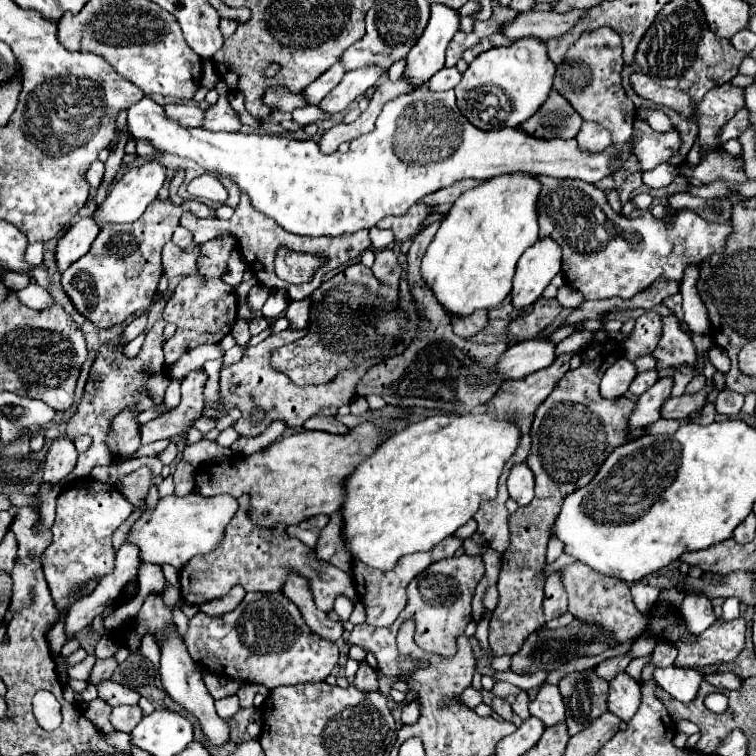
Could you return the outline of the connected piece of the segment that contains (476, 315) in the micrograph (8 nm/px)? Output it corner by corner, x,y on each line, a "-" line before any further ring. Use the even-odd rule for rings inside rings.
477,309
477,311
473,311
473,313
467,315
467,317
461,317
461,315
451,317
453,331
455,331
457,335
461,335
461,337
469,337
469,335
481,331
487,321
489,321
489,317
487,317
487,311
485,311
485,309

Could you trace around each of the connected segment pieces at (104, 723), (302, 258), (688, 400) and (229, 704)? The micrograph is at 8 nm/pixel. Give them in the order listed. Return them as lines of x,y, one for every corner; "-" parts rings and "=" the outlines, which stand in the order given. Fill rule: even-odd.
95,699
95,701
87,703
83,707
83,711
85,711
85,717
89,717
97,725
99,731
105,731
105,733
113,733
115,731
115,727
109,721
113,707
109,703
105,703
103,699
=
279,249
274,263
279,279
287,283
307,283
313,277
315,269
321,265
321,259
315,255
295,253
290,249
=
705,387
701,393
697,395
683,395
683,397
671,397
661,405
661,417
663,419
685,419
687,415
691,415
693,411
701,409
701,405
705,403
705,395
707,391
713,387
=
229,695
225,699
219,699
219,701
215,701
215,707
217,707
217,713
221,719
231,719
239,711
239,697

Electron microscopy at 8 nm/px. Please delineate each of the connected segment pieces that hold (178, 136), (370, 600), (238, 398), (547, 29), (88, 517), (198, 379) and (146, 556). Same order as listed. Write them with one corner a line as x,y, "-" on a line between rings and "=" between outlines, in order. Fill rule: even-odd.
415,89
413,93
409,95
401,95
397,97
395,101
389,101
385,107
383,107
383,113
381,117
377,119
375,123
375,131
371,131
369,135
361,135
357,139
351,141
351,149
347,153
331,153
331,155
325,155
319,151
319,145
317,141
309,139
309,141
297,141
297,139
287,139
287,137
277,137
277,135
257,135
257,133
211,133
211,131
205,131
205,129
185,129
185,127
179,127
177,123
173,123
171,119
165,119
165,113
163,113
163,107
159,103
155,103
151,97
143,97
141,101
137,101
131,111
129,111
129,133
133,137
139,137
139,139
149,139
151,145
155,149
163,149
165,153
173,153
173,155
179,155
179,157
187,157
191,161
195,161
197,165
201,165
205,171
213,173
213,175
221,175
221,177
229,177
233,179
241,191
245,191
251,199
251,205
275,219
283,229
287,229
289,233
297,233
297,235
313,235
313,237
319,237
319,235
345,235
345,233
355,233
355,231
361,231
361,229
371,229
375,227
383,217
387,215
403,215
413,203
417,203
421,197
433,193
433,191
439,191
443,187
449,187
461,179
479,179
479,181
485,181
485,179
491,179
495,175
501,175
501,173
521,173
521,171
529,171
529,173
537,173
537,175
549,175
549,177
557,177
557,179
581,179
581,181
589,181
589,183
596,184
597,181
601,181
603,177
607,175
613,175
615,171
623,169
627,165
627,161
631,159
633,155
633,145
635,145
635,133
629,137
629,141
621,147
621,149
615,149
613,145
607,147
605,151
601,153
587,153
587,151
581,151
577,141
575,139
539,139
539,137
533,137
529,133
525,133
521,127
503,127
503,129
495,129
495,131
481,131
477,129
475,125
471,125
457,109
457,103
455,103
455,91
449,89
445,93
431,93
431,91
425,91
425,89
=
449,535
449,537
445,537
437,547
433,547
433,551
425,551
425,553
401,557
391,571
377,571
377,569
365,565
365,563
359,561
359,559
353,559
351,575
353,575
353,581
355,581
357,595
359,595
361,603
365,603
367,623
373,625
373,627
389,627
389,625
399,617
399,613
403,611
403,607
405,607
405,603
407,603
407,593
405,593
405,591
407,591
409,581
411,581
415,575
419,575
425,567
429,567
431,563
453,557
455,551
457,551
461,545
463,545
461,537
=
285,329
277,335
269,335
265,341
261,341
255,347
249,347
241,361
223,367
221,369
221,379
219,379
219,419
225,417
231,409
241,409
241,413
245,415
245,419
239,419
233,423
233,429
239,435
249,435
249,437
257,437
261,431
265,431
273,421
283,421
287,425
287,429
291,431
301,431
303,423
313,417
313,415
335,415
337,409
341,405
349,405
353,399
353,391
357,381
363,377
363,373
373,365
367,363
363,367
357,369
347,369
341,371
337,375
337,379
325,383
325,385
313,385
313,387
299,387
293,381
287,379
287,375
281,375
279,371
273,371
269,367
269,355
273,353
273,349
283,347
287,343
293,343
297,339
301,339
301,335
305,335
305,331
293,331
293,329
-
261,407
267,411
267,419
255,427
253,423
249,423
249,411
=
571,9
567,13
555,13
555,11
525,11
519,13
517,19
511,25
503,27
503,33
509,39
521,39
521,37
541,37
541,39
553,39
569,33
577,21
585,17
585,9
=
79,479
73,487
57,497
57,517
51,527
53,543
41,557
43,573
59,613
67,615
69,609
81,599
81,589
91,579
101,579
115,569
117,551
113,547
115,529
133,513
133,505
111,485
95,479
=
203,369
191,371
181,383
181,403
163,417
149,421
147,425
141,427
143,443
153,443
157,439
169,439
187,433
191,423
203,415
205,383
207,373
=
189,493
185,497
163,497
153,511
145,511
141,519
133,525
127,541
139,545
141,559
147,563
169,563
181,569
195,555
207,555
215,551
225,539
225,527
231,523
239,509
239,503
231,495
203,497
199,493

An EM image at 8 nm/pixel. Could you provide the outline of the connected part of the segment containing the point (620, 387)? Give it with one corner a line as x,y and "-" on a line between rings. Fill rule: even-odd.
619,357
603,375
601,379
601,395
607,397
607,399
615,399
615,397
621,397
627,393
629,389
629,383
635,379
637,375
637,369
635,365
625,359
625,357

